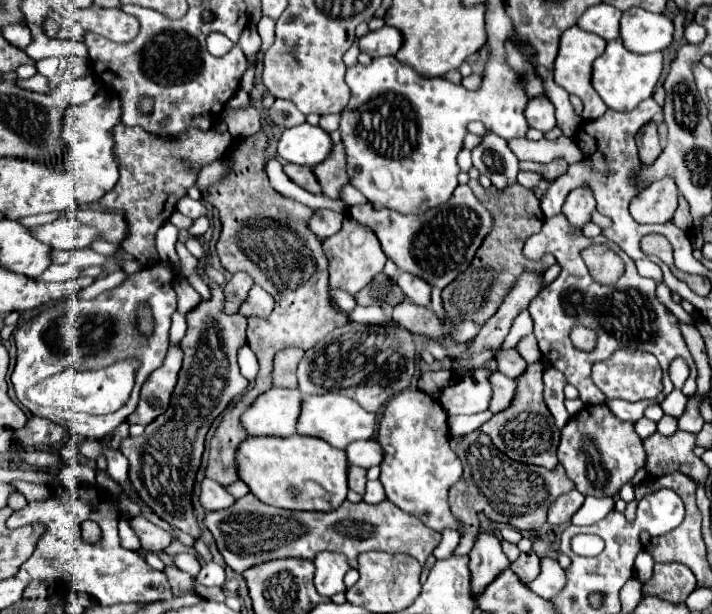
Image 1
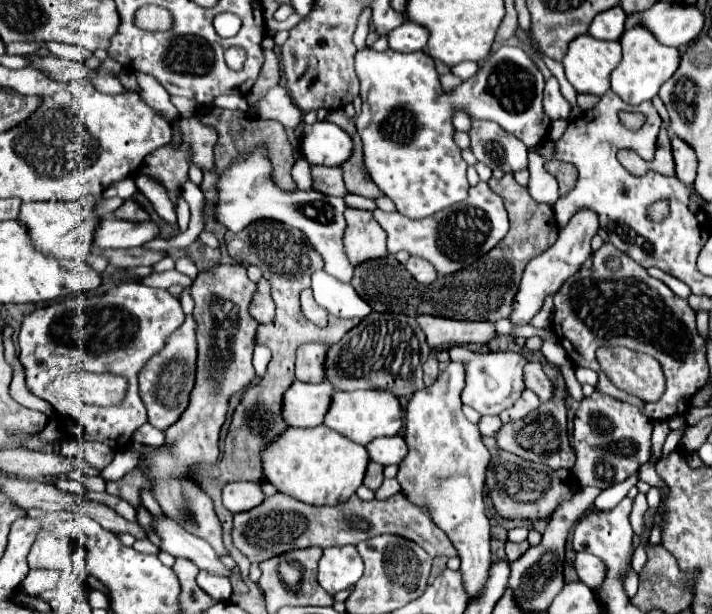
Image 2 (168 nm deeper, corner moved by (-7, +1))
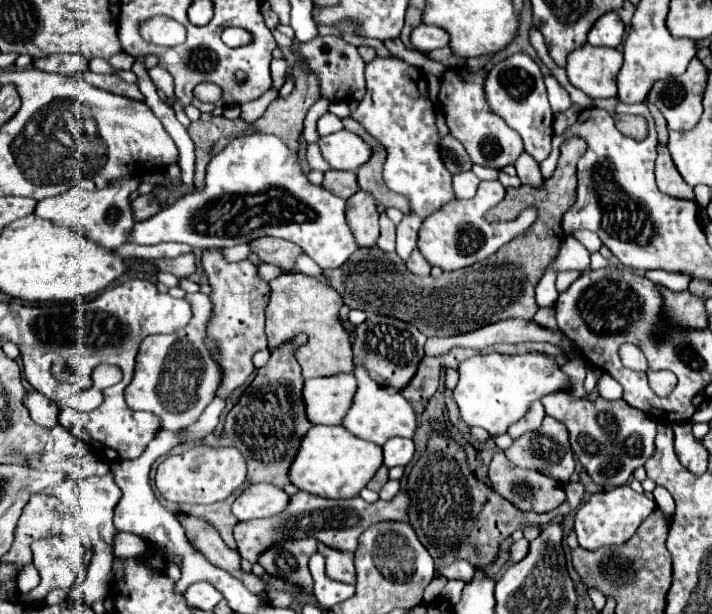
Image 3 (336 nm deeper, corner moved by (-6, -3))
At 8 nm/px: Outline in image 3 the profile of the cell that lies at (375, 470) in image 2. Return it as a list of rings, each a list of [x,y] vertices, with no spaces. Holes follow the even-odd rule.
[[[382,465],[382,467],[376,471],[376,475],[370,479],[370,483],[368,483],[366,487],[378,493],[386,481],[388,481],[388,467],[386,467],[386,465]]]

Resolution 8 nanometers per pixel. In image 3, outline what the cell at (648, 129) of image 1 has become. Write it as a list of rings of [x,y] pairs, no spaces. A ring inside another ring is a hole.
[[[658,145],[658,159],[656,159],[656,183],[658,189],[670,197],[694,199],[692,187],[686,185],[666,149],[666,145]]]

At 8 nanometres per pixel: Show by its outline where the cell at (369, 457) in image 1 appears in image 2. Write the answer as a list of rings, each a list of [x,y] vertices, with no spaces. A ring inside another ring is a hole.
[[[401,435],[395,437],[377,437],[375,441],[371,441],[367,445],[369,457],[375,463],[381,465],[391,465],[391,463],[401,463],[405,459],[405,455],[409,453],[407,443]]]

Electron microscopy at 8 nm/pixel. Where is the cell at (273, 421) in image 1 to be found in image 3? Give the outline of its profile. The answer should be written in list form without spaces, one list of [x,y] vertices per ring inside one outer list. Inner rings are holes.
[[[352,373],[304,381],[302,397],[306,403],[306,419],[312,425],[340,425],[352,403],[354,389],[356,379]]]

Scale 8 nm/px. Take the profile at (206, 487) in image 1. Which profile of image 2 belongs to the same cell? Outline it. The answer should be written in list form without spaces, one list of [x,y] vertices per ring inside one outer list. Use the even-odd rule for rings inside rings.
[[[239,481],[239,483],[227,483],[223,487],[223,505],[231,511],[231,513],[243,513],[253,509],[255,505],[263,503],[263,491],[261,491],[261,483],[247,483],[247,481]]]

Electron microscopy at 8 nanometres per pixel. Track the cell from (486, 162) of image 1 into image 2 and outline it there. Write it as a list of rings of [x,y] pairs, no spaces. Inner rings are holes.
[[[471,119],[469,137],[473,155],[487,167],[499,167],[505,173],[527,169],[527,147],[497,123]]]

